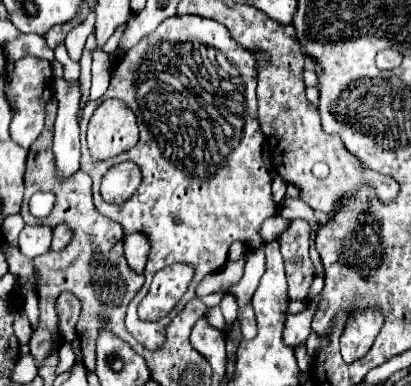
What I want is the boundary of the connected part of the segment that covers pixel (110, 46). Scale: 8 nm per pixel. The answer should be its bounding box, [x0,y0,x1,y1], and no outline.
[94,24,126,54]

